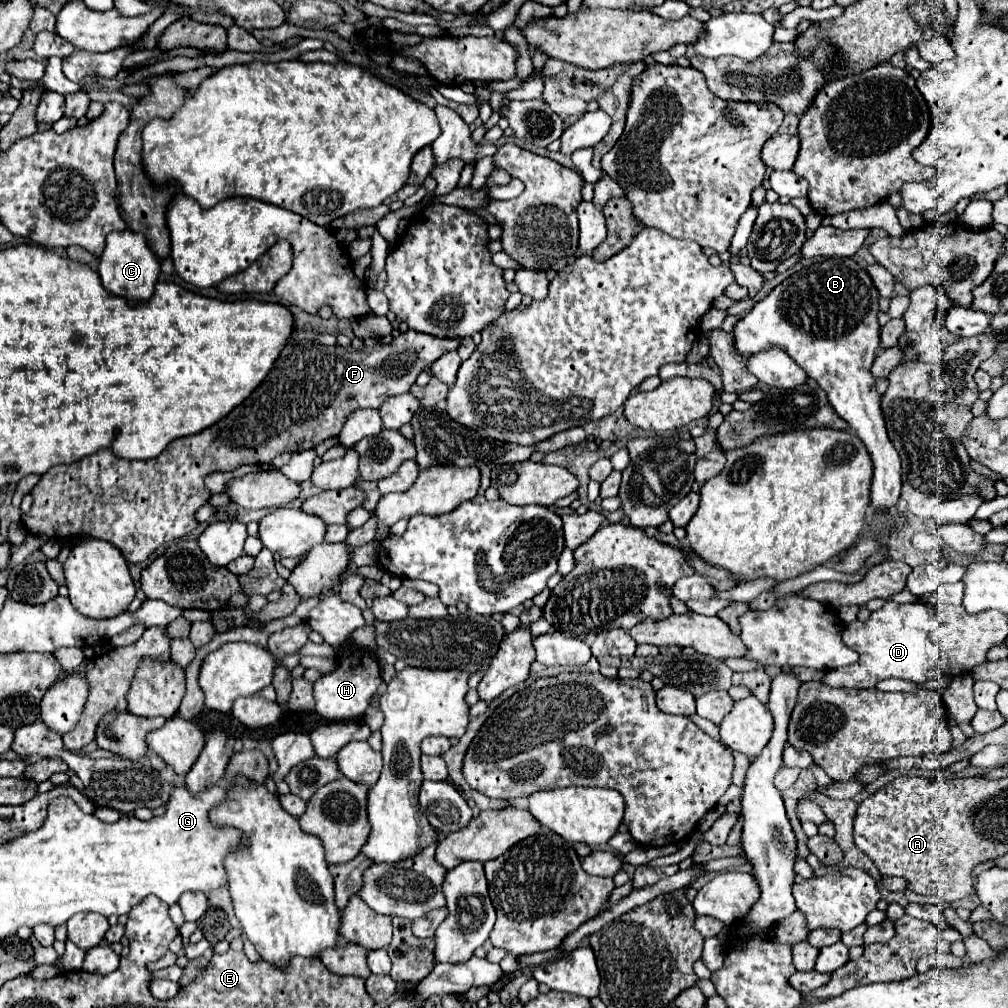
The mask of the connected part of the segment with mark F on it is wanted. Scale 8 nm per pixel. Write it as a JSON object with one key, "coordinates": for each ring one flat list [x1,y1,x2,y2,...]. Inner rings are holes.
{"coordinates":[[415,330,395,336,389,344,375,344,363,350,353,350,351,346,343,348,339,344,323,346,317,338,289,338,269,376,251,392,249,398,203,432,177,438,157,458,123,460,111,450,99,450,77,464,63,464,45,472,39,484,31,490,33,508,21,516,23,526,29,534,45,538,101,538,117,546,131,564,145,562,161,544,191,534,199,526,195,514,211,498,211,492,205,486,205,478,211,472,233,472,243,464,271,464,271,460,281,452,303,452,315,448,327,438,337,438,351,412,379,408,379,404,389,396,409,392,421,370,427,370,443,354,457,348,459,340,437,340,437,336,425,336]]}

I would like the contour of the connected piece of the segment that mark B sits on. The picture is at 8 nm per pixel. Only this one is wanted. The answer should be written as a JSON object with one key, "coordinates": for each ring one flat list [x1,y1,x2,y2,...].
{"coordinates":[[835,258,811,264,809,268,803,268,789,278,785,278,765,300,757,302,745,316,739,318,739,322,733,328,733,346,735,352,741,356,753,356,761,350,769,348,781,348,785,350,805,372,809,378,813,378,827,394,831,406,835,412,851,426,851,430,861,438,865,444,871,462,873,462,873,484,871,484,871,504,873,508,893,508,899,500,901,492,901,460,897,450,893,448,891,440,887,438,885,420,879,408,881,396,875,390,875,378,869,372,875,350,879,348,879,324,877,324,877,288,873,288,873,282,869,280,869,274,851,258]]}

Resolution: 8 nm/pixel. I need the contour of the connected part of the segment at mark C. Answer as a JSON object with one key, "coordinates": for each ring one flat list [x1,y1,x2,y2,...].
{"coordinates":[[131,230,111,232,107,236,105,252,99,258,97,272,103,286,109,292,129,300,127,304,141,304,141,302,147,302,153,294,153,288,159,276,159,260,153,256,153,252,149,252,149,246,145,244,145,238,139,232,131,232]]}

